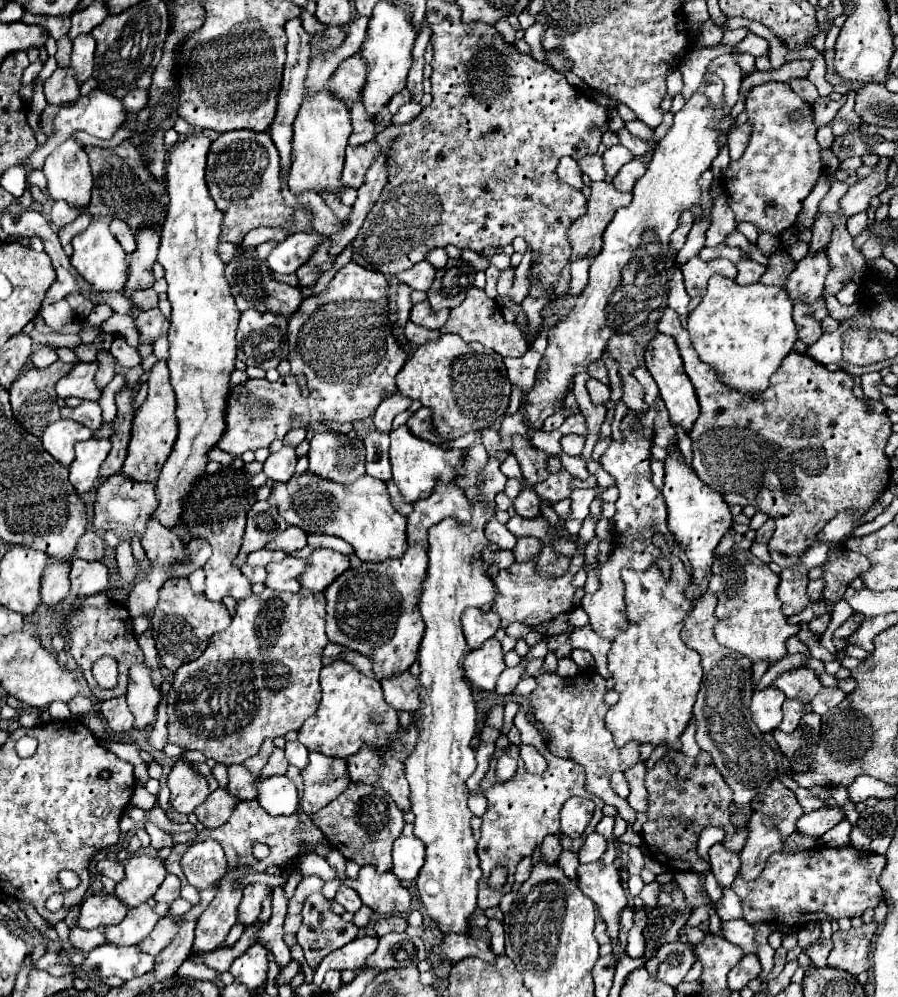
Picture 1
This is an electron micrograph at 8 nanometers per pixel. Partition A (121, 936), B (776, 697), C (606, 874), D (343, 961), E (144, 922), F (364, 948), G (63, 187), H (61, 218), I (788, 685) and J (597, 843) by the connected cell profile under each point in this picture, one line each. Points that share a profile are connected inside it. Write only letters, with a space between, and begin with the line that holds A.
A E
B
C
D F
G
H
I
J

